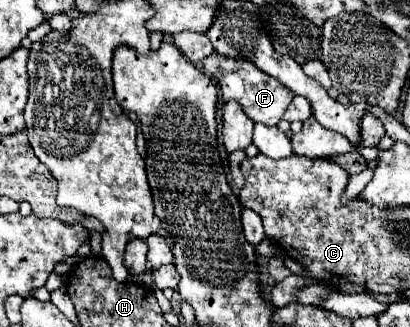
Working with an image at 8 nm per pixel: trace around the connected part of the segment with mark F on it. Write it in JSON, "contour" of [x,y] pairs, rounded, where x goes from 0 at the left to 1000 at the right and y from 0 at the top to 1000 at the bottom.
{"contour":[[[522,159],[512,177],[502,177],[493,190],[493,208],[498,208],[502,226],[512,226],[527,245],[527,257],[532,257],[532,269],[541,281],[541,306],[546,312],[576,306],[590,324],[595,349],[615,373],[644,373],[649,385],[673,385],[688,367],[702,318],[717,300],[712,275],[702,275],[688,251],[678,251],[673,239],[639,220],[610,183],[590,183],[590,177],[566,183],[566,177],[551,177],[546,165]]]}

